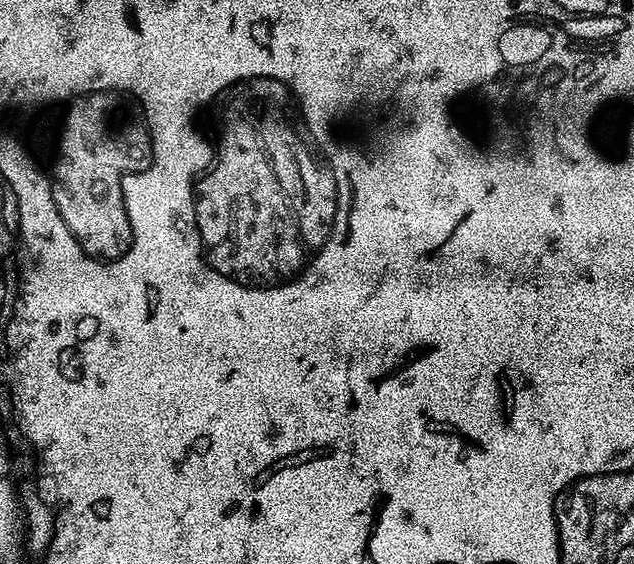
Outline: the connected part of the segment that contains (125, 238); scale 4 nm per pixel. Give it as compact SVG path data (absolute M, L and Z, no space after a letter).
M61 183L53 193L59 213L76 237L77 244L90 259L114 263L129 252L133 244L133 226L127 217L125 188L118 183Z

